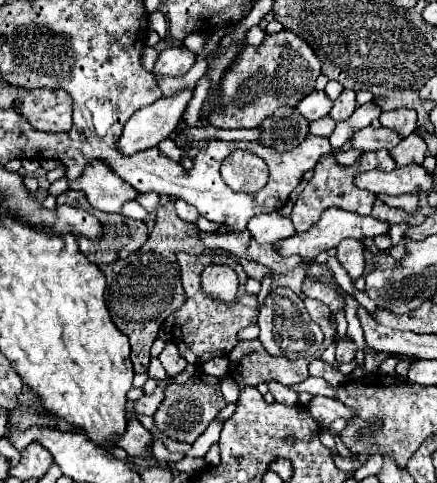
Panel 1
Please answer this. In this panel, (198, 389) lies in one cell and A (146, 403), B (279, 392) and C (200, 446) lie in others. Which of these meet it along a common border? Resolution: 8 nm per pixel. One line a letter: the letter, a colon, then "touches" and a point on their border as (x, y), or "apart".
A: touches (162, 399)
B: apart
C: touches (204, 431)

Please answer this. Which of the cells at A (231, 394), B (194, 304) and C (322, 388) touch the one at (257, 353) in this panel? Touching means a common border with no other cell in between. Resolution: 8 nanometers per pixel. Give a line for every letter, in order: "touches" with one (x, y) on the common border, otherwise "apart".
A: touches (234, 380)
B: touches (232, 347)
C: touches (300, 382)

